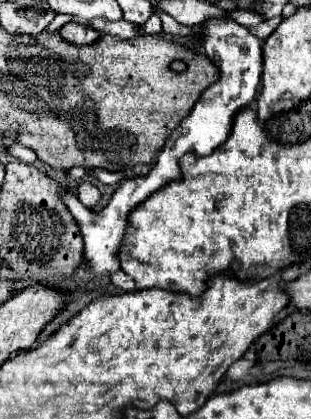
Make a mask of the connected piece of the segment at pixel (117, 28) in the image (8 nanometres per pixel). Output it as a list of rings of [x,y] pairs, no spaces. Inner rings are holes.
[[[92,18],[88,24],[90,24],[90,28],[98,30],[98,32],[112,34],[112,36],[118,36],[118,38],[122,38],[122,40],[142,36],[142,34],[138,32],[138,26],[136,26],[136,24],[130,24],[130,22],[126,22],[126,20],[110,22],[110,20],[104,20],[104,18]]]

